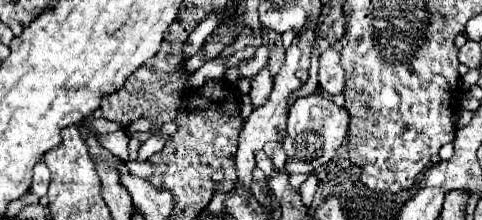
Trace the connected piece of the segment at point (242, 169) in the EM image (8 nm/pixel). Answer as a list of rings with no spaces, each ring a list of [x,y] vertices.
[[[293,42],[293,46],[287,50],[287,56],[285,56],[285,62],[279,70],[279,74],[275,76],[275,82],[273,82],[273,90],[271,90],[271,96],[267,98],[267,102],[257,108],[245,122],[241,134],[239,134],[239,150],[237,150],[237,174],[239,174],[239,180],[235,182],[235,188],[243,186],[249,190],[249,184],[251,184],[251,172],[255,168],[255,152],[263,148],[265,142],[269,140],[283,140],[287,136],[287,98],[293,90],[299,90],[301,88],[301,82],[299,78],[295,76],[297,68],[299,68],[299,58],[301,58],[301,52],[297,48],[297,42]]]

